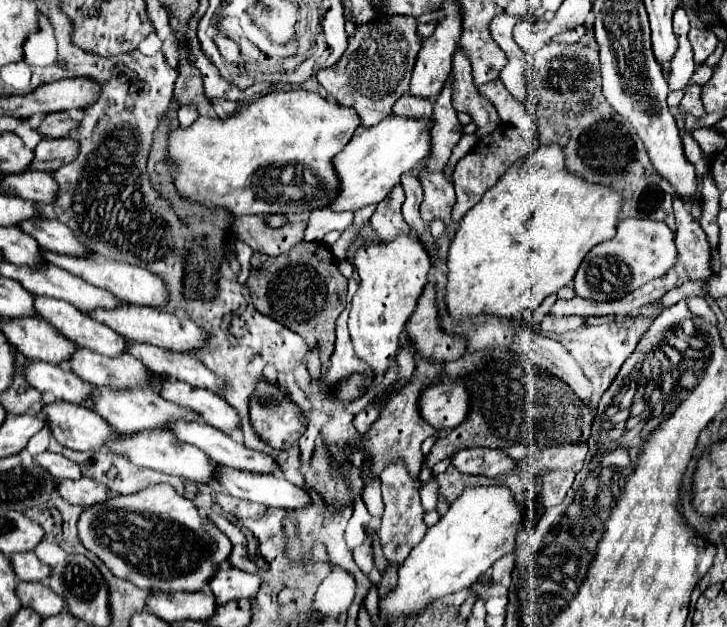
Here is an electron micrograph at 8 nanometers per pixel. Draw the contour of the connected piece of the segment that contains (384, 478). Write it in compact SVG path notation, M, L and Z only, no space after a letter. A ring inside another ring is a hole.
M396 461L390 467L386 467L384 473L380 475L380 481L382 481L382 495L384 495L386 509L382 515L380 529L378 529L378 539L380 539L380 545L382 545L386 559L396 561L400 565L408 557L412 547L420 543L420 539L424 537L424 533L428 529L424 525L424 509L422 509L420 495L418 495L418 489L422 483L414 481L408 475L402 461Z

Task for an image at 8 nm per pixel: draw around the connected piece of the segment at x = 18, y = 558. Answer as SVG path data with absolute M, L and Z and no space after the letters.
M32 551L10 555L10 563L12 563L12 569L20 581L42 581L44 565Z

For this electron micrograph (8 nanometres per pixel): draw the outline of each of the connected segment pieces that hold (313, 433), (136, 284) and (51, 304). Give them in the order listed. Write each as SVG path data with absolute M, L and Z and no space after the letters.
M308 423L308 431L306 431L306 433L300 437L300 441L298 441L302 465L310 461L310 457L312 457L312 453L314 453L314 447L316 447L316 437L318 437L318 429L316 429L312 423Z
M48 251L48 263L56 267L64 267L64 271L72 271L72 275L82 275L82 279L88 279L88 283L92 283L94 287L104 287L106 291L112 291L112 295L116 295L118 299L124 299L126 303L132 303L132 305L158 307L168 301L168 291L166 291L164 281L160 281L160 277L152 275L150 271L134 267L134 265L108 261L108 259L96 259L96 257L76 259L76 255L52 255L50 251Z
M36 297L34 299L34 311L36 311L36 317L42 317L46 323L50 323L52 327L56 327L56 331L60 331L60 335L64 335L66 339L72 339L80 347L92 349L92 351L108 355L108 357L110 355L116 357L116 355L120 355L120 353L126 351L126 343L128 341L122 335L118 335L116 331L112 331L108 325L98 323L92 317L84 315L80 309L76 309L68 301L60 301L60 299L52 299L52 297Z

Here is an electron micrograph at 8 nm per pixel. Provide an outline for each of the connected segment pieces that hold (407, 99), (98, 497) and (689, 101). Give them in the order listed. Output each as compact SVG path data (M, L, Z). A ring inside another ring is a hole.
M402 95L394 107L392 107L394 115L400 115L400 117L422 117L422 119L428 119L430 123L434 123L434 109L432 109L432 101L428 99L420 99L420 97L414 97L414 95Z
M82 477L78 481L74 481L74 479L58 479L56 491L64 501L68 501L72 505L82 505L82 507L100 503L108 495L108 489L102 483L92 481L88 477Z
M692 85L690 89L686 89L686 93L684 93L684 97L682 97L680 105L678 105L678 109L674 111L674 117L684 117L686 119L686 115L694 115L694 117L700 119L704 113L706 111L704 111L702 101L700 101L700 87Z

